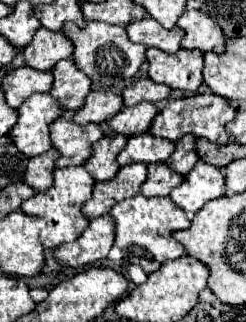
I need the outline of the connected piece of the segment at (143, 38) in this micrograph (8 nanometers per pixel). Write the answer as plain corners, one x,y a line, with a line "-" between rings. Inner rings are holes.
153,17
129,23
125,29
133,43
157,47
165,53
177,53
181,49
181,39
185,35
185,31
181,31
179,27
175,27
175,29
161,27

